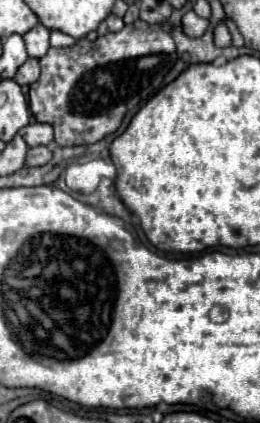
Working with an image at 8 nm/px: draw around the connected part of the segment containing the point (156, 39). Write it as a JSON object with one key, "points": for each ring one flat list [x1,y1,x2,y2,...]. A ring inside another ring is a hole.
{"points":[[134,21,118,33,106,33,94,43,76,41,72,47,50,47,40,59,40,77,30,85,30,109,38,123,54,127,56,145,86,145,114,133,124,115,148,101,176,63,176,43,162,25]]}

